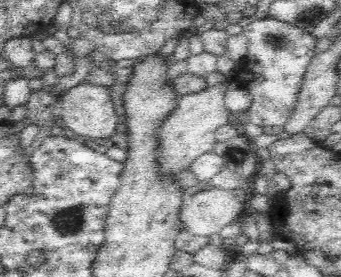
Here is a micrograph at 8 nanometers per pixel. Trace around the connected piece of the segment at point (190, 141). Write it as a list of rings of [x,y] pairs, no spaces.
[[[227,83],[207,86],[204,91],[180,96],[178,107],[164,121],[160,129],[160,166],[163,175],[178,175],[183,167],[190,166],[198,157],[212,151],[216,141],[216,132],[230,124],[229,109],[226,107]]]

